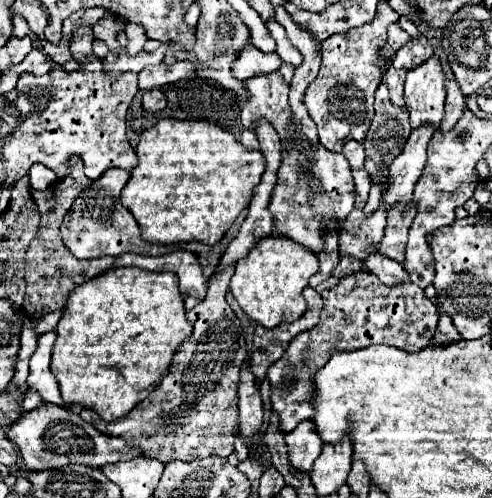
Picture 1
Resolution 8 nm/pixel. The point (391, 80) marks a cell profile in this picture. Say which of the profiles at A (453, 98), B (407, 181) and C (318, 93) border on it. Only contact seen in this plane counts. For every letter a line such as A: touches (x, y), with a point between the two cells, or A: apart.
A: apart
B: apart
C: touches (382, 74)

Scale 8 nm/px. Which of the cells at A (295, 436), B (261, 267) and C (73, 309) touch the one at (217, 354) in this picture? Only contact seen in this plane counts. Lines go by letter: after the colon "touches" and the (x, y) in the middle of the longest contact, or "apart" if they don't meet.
A: apart
B: touches (230, 278)
C: touches (153, 389)

